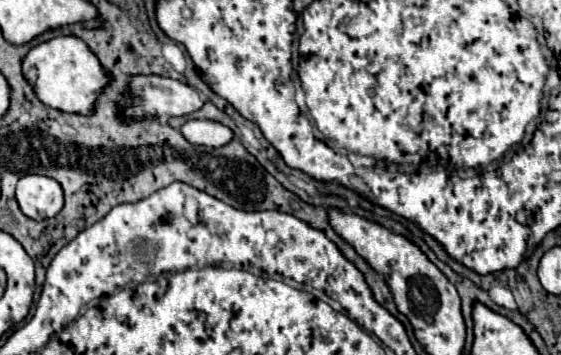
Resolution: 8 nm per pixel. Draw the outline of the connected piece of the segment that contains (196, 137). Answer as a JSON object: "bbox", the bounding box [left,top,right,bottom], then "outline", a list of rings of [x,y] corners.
{"bbox":[181,120,233,148],"outline":[[[187,120],[181,132],[191,144],[213,146],[213,148],[225,146],[233,138],[233,132],[227,126],[213,120]]]}

